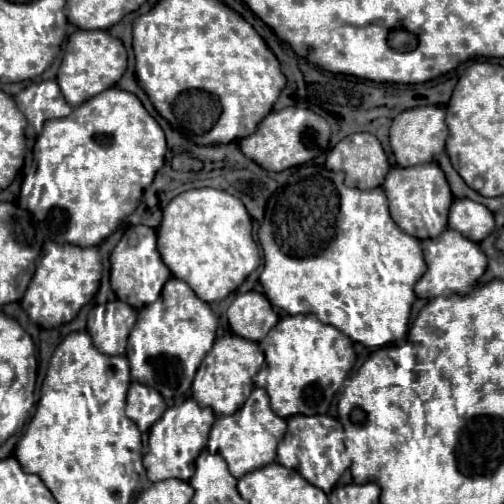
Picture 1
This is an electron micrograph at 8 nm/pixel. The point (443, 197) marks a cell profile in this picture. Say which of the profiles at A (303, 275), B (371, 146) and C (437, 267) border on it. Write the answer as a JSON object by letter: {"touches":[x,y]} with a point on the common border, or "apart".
{"A":{"touches":[394,220]},"B":{"touches":[386,174]},"C":{"touches":[435,236]}}

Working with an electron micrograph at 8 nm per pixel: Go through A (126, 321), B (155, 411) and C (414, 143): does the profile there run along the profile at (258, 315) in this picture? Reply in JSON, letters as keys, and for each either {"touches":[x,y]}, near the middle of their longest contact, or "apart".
{"A":"apart","B":"apart","C":"apart"}

